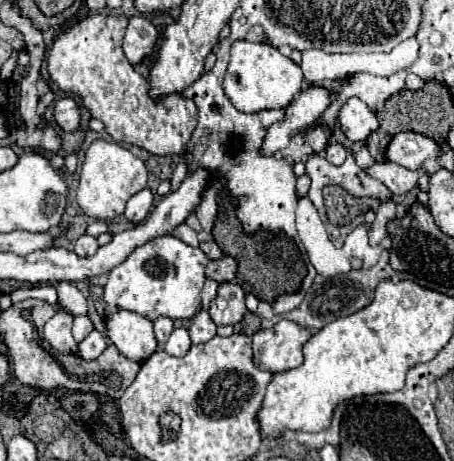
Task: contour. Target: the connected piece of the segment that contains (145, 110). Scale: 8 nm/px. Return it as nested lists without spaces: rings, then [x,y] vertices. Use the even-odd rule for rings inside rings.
[[[88,16],[74,24],[68,32],[64,32],[52,46],[48,54],[48,74],[50,78],[64,90],[64,92],[76,92],[82,98],[82,104],[90,110],[90,114],[104,122],[106,132],[120,144],[134,144],[140,146],[152,154],[182,154],[186,142],[190,140],[190,134],[194,132],[198,124],[198,108],[192,100],[172,94],[168,98],[162,98],[160,102],[152,102],[148,96],[148,80],[138,74],[132,64],[126,60],[122,50],[122,38],[124,30],[128,26],[126,16]]]

